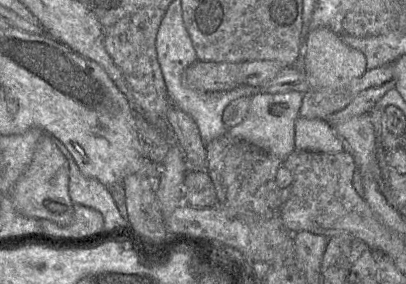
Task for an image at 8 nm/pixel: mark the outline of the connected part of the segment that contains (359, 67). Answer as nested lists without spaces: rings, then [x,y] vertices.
[[[321,27],[307,35],[304,71],[312,90],[337,90],[347,87],[368,70],[366,57],[361,51],[347,45],[330,29]]]

